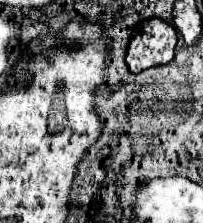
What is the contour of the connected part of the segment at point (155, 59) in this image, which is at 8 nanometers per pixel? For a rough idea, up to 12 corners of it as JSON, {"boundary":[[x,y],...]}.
{"boundary":[[144,19],[130,35],[132,73],[166,65],[178,35],[162,19]]}

